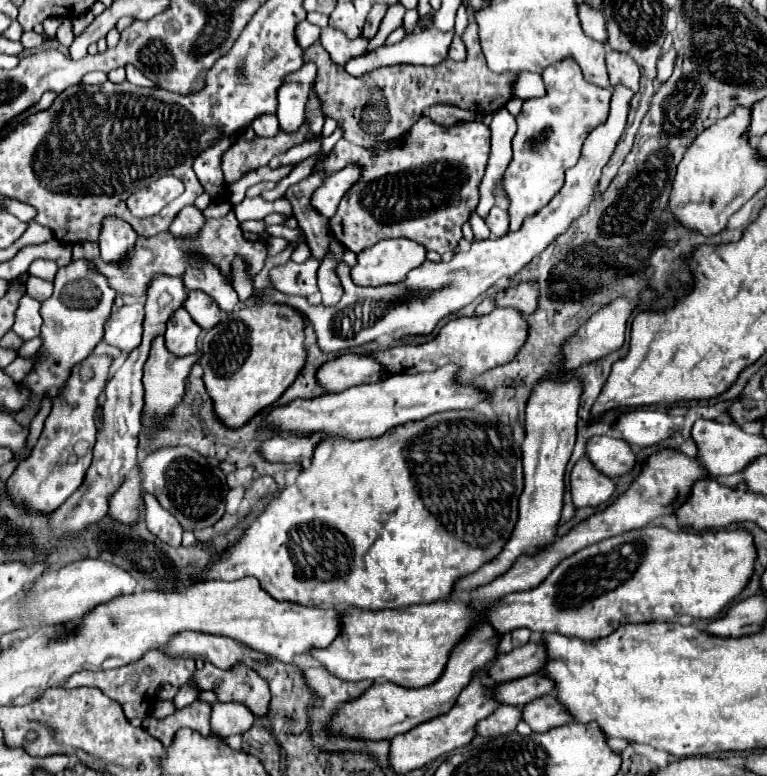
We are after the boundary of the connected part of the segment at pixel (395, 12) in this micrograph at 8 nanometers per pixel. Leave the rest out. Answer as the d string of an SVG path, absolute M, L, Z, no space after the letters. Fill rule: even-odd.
M400 3L388 7L388 11L386 11L382 23L380 23L378 33L372 37L372 41L370 41L366 47L366 53L370 53L376 49L376 47L380 47L380 45L386 41L386 37L388 37L394 29L402 27L402 17L404 17L404 13L406 13L406 9L404 9L404 5L400 5Z

